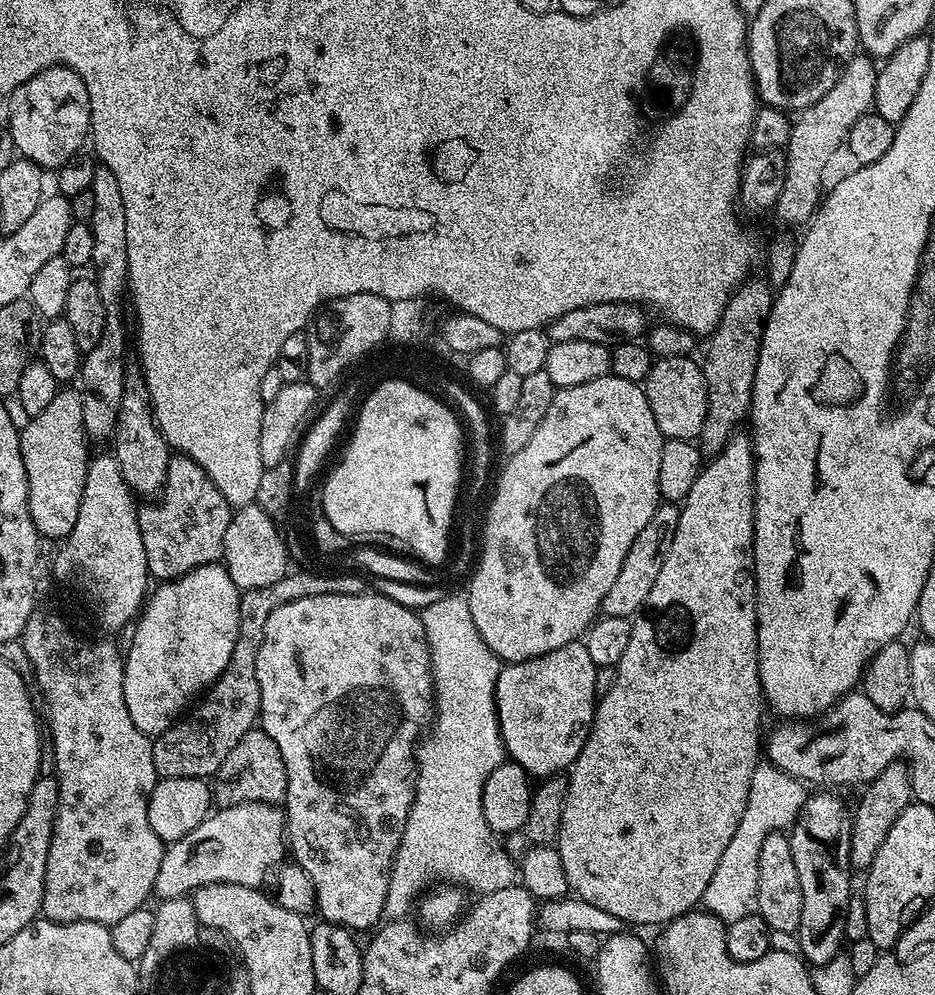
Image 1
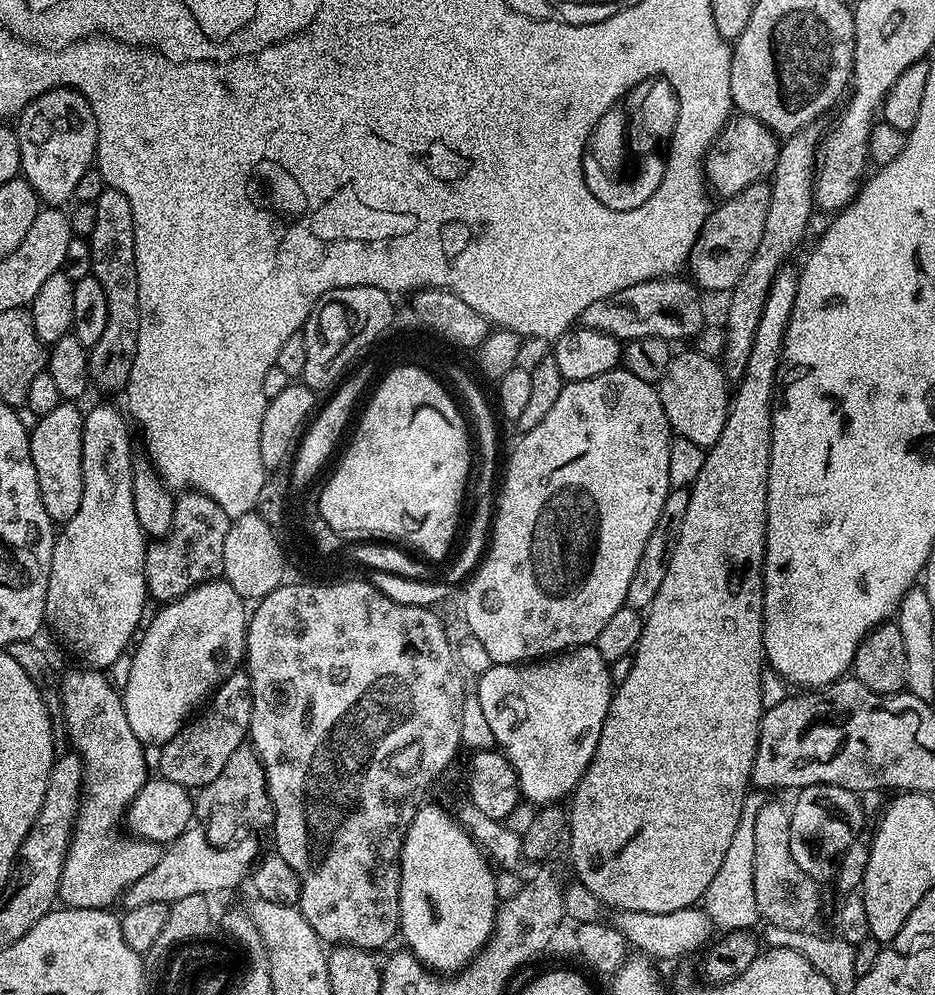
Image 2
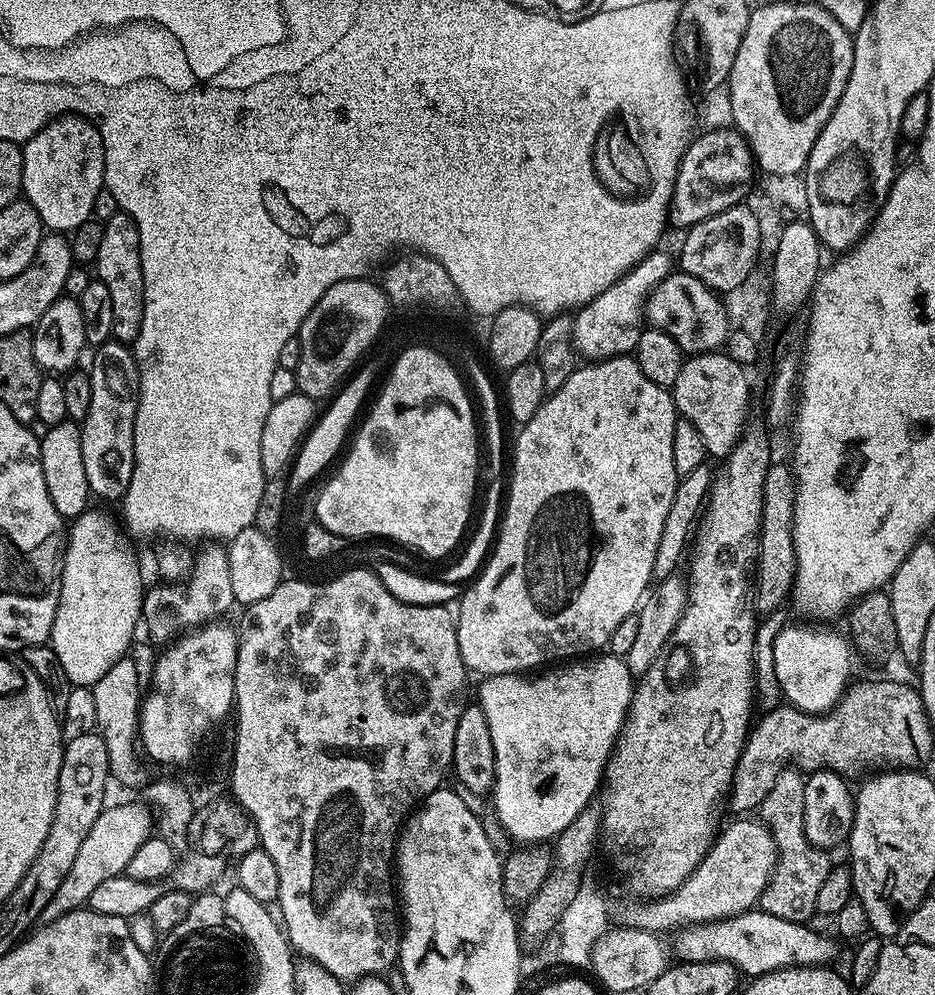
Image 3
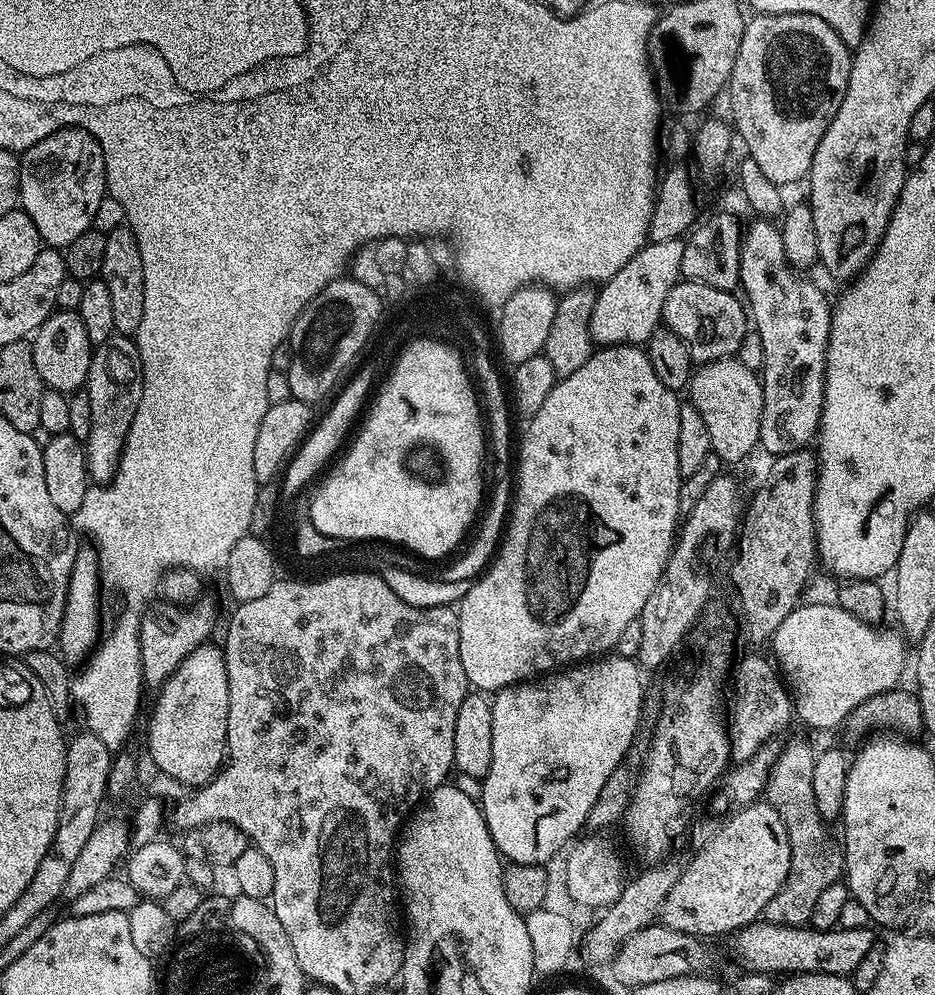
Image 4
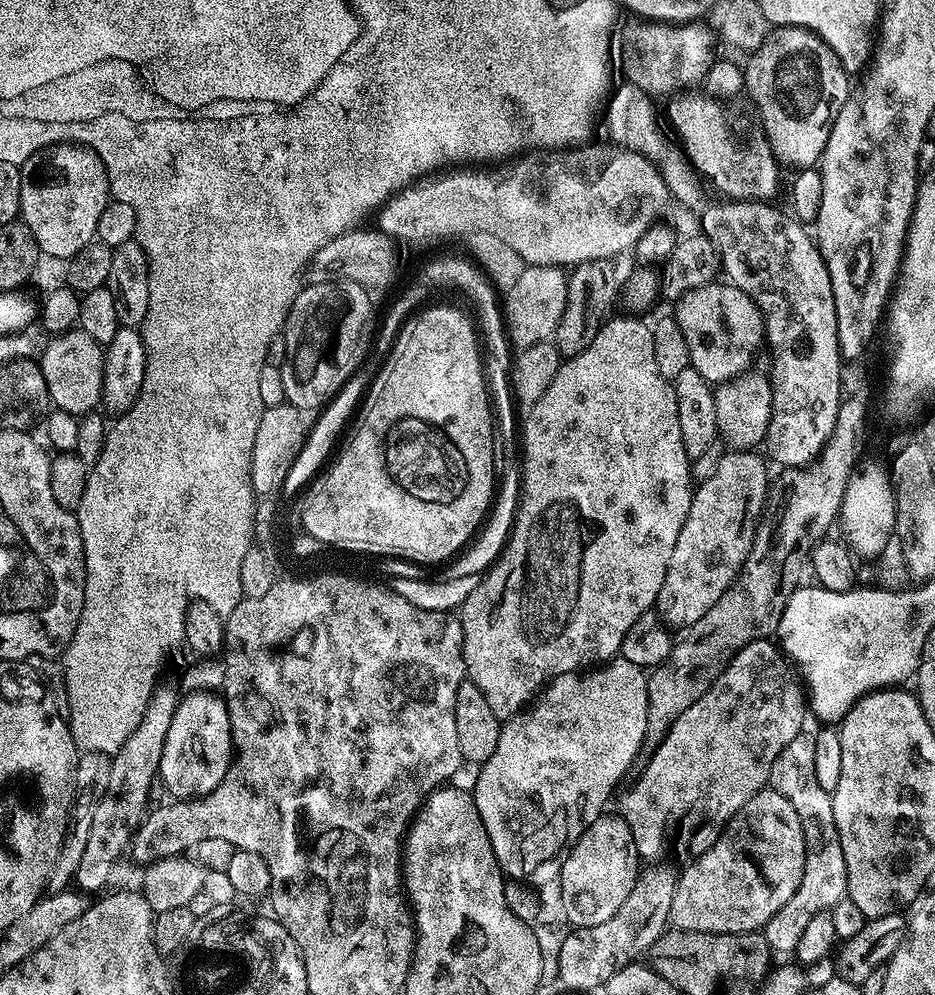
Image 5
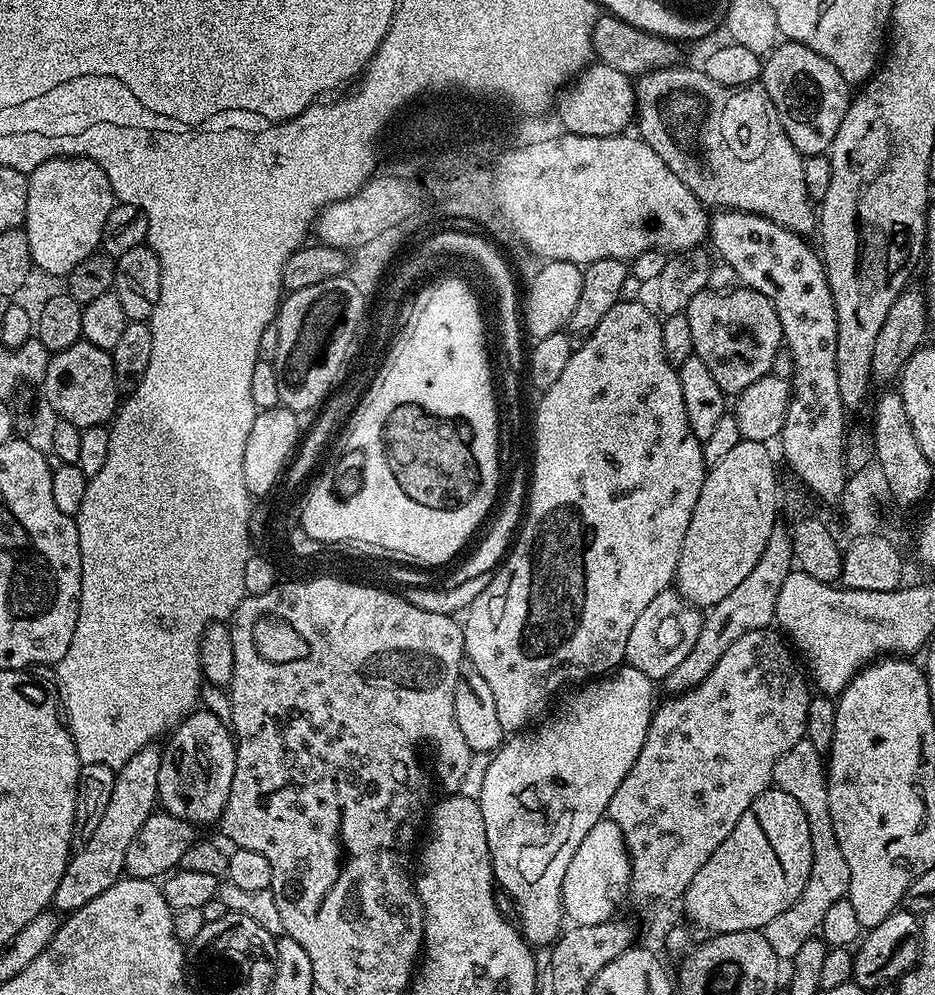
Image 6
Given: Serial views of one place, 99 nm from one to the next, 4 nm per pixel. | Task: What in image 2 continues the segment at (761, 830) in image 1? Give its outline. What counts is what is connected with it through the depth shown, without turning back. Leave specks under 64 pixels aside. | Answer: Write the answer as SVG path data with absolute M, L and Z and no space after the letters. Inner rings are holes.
M750 794L744 799L742 818L738 822L738 830L734 830L734 838L726 850L726 858L722 858L722 866L718 866L718 874L714 874L714 882L706 890L702 907L704 913L712 919L717 929L736 932L739 928L755 929L761 923L758 902L754 898L754 818L758 818L758 810L766 803L765 797Z

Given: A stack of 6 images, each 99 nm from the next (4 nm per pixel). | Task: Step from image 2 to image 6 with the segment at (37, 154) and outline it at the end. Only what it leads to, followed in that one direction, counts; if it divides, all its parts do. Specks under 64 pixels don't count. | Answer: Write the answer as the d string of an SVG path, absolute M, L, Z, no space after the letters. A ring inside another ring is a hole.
M56 156L39 164L33 172L27 173L27 178L26 218L22 227L30 242L32 263L48 276L64 278L74 266L100 248L102 226L110 210L118 203L116 195L112 193L110 178L106 178L98 162L88 160L85 156Z

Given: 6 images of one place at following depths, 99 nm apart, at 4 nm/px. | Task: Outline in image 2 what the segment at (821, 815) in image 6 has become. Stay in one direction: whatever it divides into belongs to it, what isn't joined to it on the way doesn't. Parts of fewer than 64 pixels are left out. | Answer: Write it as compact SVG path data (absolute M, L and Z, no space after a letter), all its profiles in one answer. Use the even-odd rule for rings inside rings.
M766 802L758 810L758 818L754 818L754 898L758 902L761 921L773 924L778 927L785 927L788 930L802 931L811 929L812 923L816 920L816 915L820 912L820 890L821 885L816 882L810 874L794 862L794 857L790 854L790 826L791 814L787 807L780 804Z

